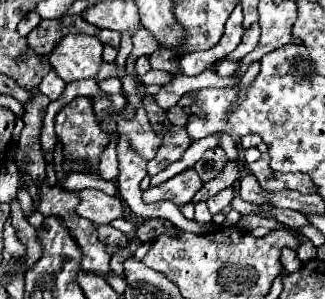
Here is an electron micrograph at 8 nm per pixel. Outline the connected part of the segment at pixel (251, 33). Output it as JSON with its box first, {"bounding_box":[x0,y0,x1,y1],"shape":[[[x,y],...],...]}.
{"bounding_box":[225,23,259,61],"shape":[[[253,23],[253,25],[245,31],[245,35],[243,35],[241,43],[237,45],[237,49],[235,49],[235,51],[231,51],[225,59],[229,59],[229,61],[239,61],[241,57],[245,57],[249,51],[253,51],[253,49],[255,49],[257,41],[259,41],[259,25],[257,25],[257,23]]]}

